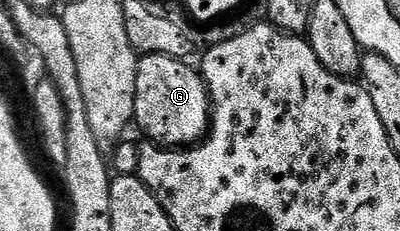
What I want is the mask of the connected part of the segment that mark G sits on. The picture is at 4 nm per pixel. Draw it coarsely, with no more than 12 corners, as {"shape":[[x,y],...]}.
{"shape":[[141,56],[136,127],[166,149],[205,139],[209,87],[170,56]]}

